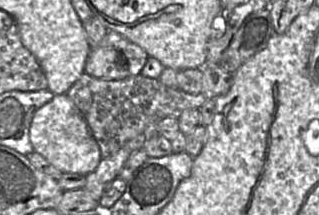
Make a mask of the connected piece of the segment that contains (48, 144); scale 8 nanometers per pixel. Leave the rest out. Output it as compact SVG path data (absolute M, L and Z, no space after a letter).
M66 93L54 95L52 100L36 110L29 136L34 151L63 173L88 175L102 160L100 147L83 114Z

